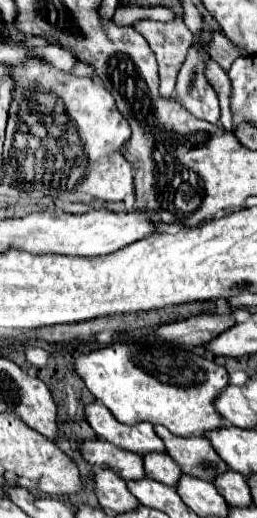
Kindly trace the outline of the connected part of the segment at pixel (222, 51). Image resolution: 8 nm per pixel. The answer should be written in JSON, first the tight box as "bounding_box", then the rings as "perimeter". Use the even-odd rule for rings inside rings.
{"bounding_box":[211,31,239,71],"perimeter":[[[215,31],[215,33],[213,33],[213,45],[211,45],[211,57],[213,57],[215,63],[219,63],[219,65],[227,71],[227,69],[231,67],[231,63],[239,57],[239,53],[237,53],[235,45],[229,43],[229,41],[223,37],[223,33]]]}

